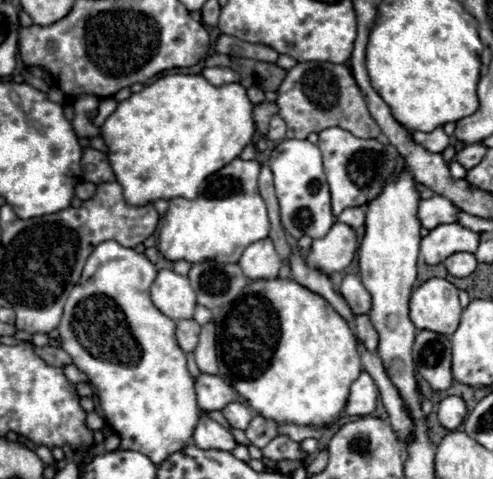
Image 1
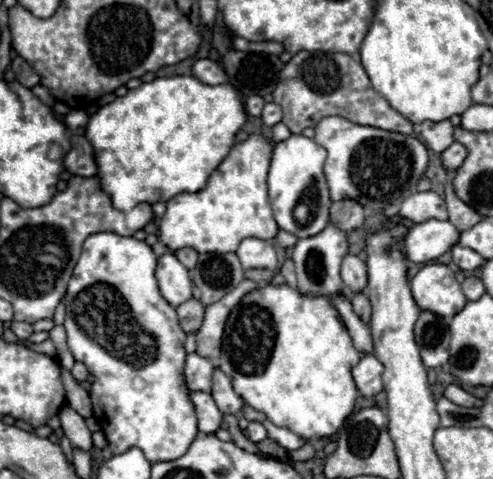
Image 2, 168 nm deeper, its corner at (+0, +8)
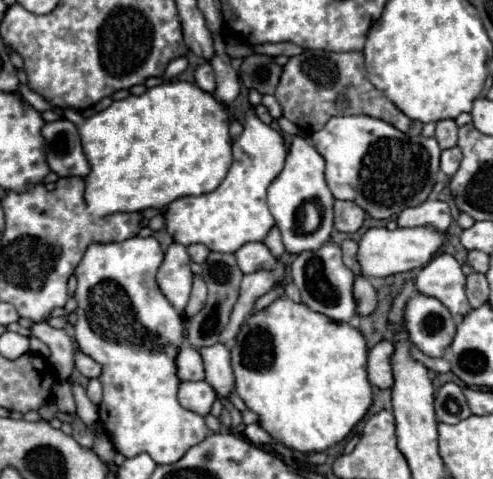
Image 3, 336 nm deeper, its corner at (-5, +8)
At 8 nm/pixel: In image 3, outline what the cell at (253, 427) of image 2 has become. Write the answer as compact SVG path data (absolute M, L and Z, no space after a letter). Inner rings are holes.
M251 424L251 426L247 426L245 428L245 436L253 442L253 444L257 444L257 446L263 446L263 444L271 444L271 436L269 436L269 432L267 430L263 430L259 424Z

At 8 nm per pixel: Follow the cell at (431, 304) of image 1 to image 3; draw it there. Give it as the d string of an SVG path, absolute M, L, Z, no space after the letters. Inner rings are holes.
M437 254L417 274L415 286L421 294L437 298L453 316L465 316L471 310L465 296L465 274L449 254Z

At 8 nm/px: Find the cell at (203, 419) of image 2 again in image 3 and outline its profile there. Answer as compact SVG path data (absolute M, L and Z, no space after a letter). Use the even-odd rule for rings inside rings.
M181 382L179 402L187 410L193 410L199 416L207 416L215 400L217 396L207 382Z

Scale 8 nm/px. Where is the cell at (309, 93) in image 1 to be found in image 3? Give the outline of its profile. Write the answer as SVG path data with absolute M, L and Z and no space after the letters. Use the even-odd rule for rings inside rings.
M305 50L299 56L289 58L283 66L283 76L275 92L283 106L283 116L297 124L301 130L321 130L331 116L371 116L379 118L397 130L419 136L423 124L407 118L391 100L387 100L367 78L363 52L323 52Z

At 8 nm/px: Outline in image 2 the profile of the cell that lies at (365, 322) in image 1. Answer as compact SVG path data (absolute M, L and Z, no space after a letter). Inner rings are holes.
M356 292L356 294L350 298L350 302L352 302L352 306L354 306L354 312L360 316L360 320L362 320L364 324L368 324L368 322L370 322L370 300L368 300L368 296L366 296L364 292Z

